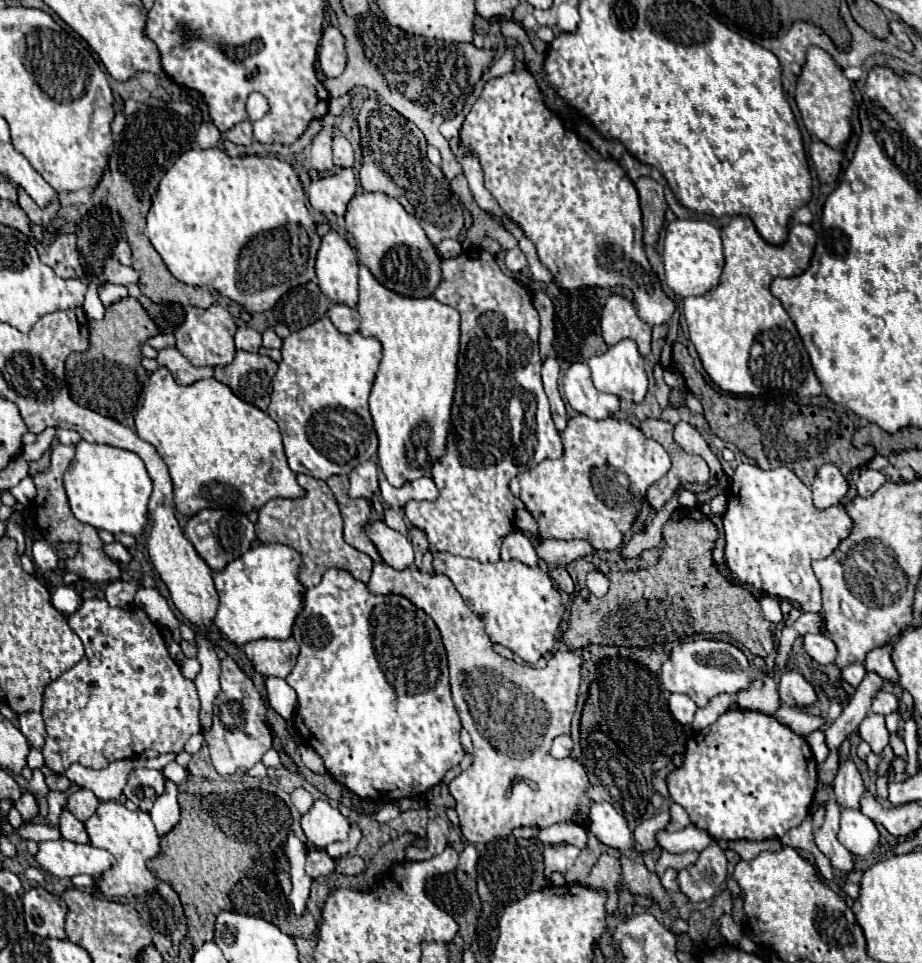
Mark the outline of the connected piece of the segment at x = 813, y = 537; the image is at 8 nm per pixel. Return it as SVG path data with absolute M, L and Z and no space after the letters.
M743 463L737 467L731 479L729 505L723 515L725 529L725 557L727 567L739 583L749 583L759 591L765 591L773 597L787 599L793 603L793 611L787 617L787 625L795 623L801 613L819 613L821 611L821 585L811 569L813 559L823 559L831 555L837 545L851 533L853 521L849 519L845 505L835 505L825 511L819 511L811 503L811 489L801 483L801 479L787 467L763 471L754 463Z

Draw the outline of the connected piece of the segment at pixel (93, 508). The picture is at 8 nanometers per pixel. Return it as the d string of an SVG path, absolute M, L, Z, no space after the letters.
M89 441L77 443L77 453L65 471L65 491L73 515L81 523L109 533L127 533L133 537L143 535L147 525L147 503L151 497L153 481L143 465L143 459L127 449L99 445Z

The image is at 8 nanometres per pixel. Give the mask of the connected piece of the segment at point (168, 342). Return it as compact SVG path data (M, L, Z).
M159 333L159 335L151 337L147 343L149 343L153 349L161 351L161 349L165 349L165 347L175 347L175 337L173 337L173 335L165 335L165 333Z

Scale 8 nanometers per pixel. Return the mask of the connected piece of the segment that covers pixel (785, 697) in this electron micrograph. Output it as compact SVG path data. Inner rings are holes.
M785 671L779 679L779 697L783 705L789 707L811 707L817 701L817 693L809 681L797 671Z

